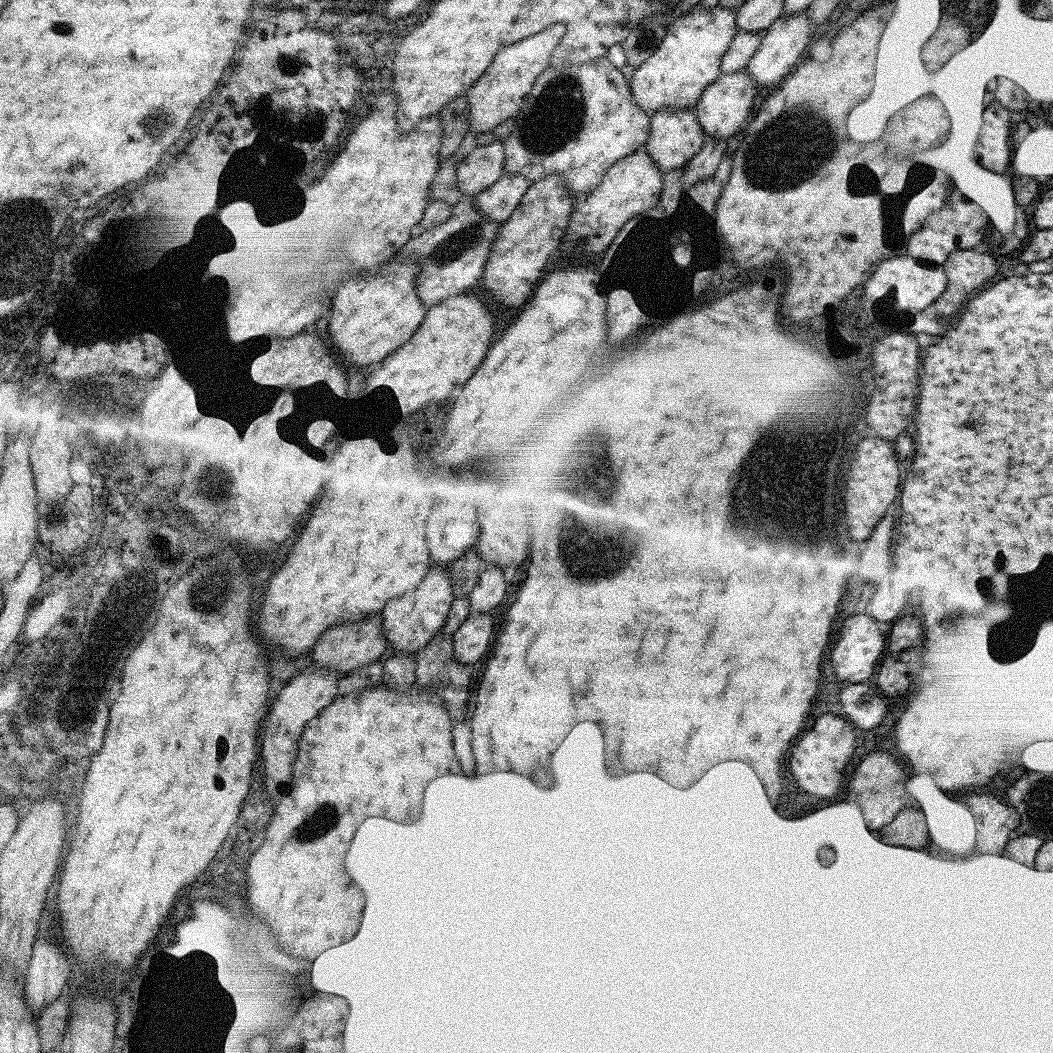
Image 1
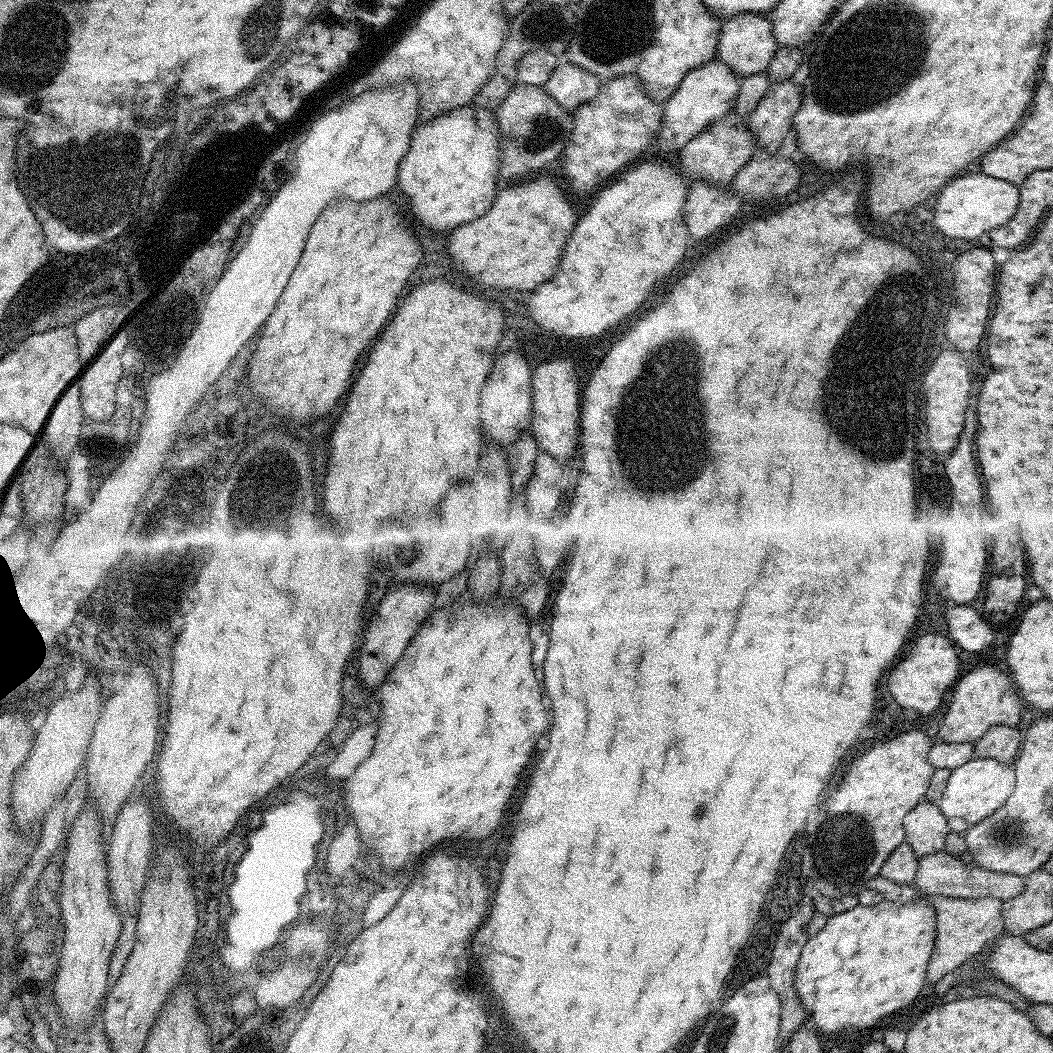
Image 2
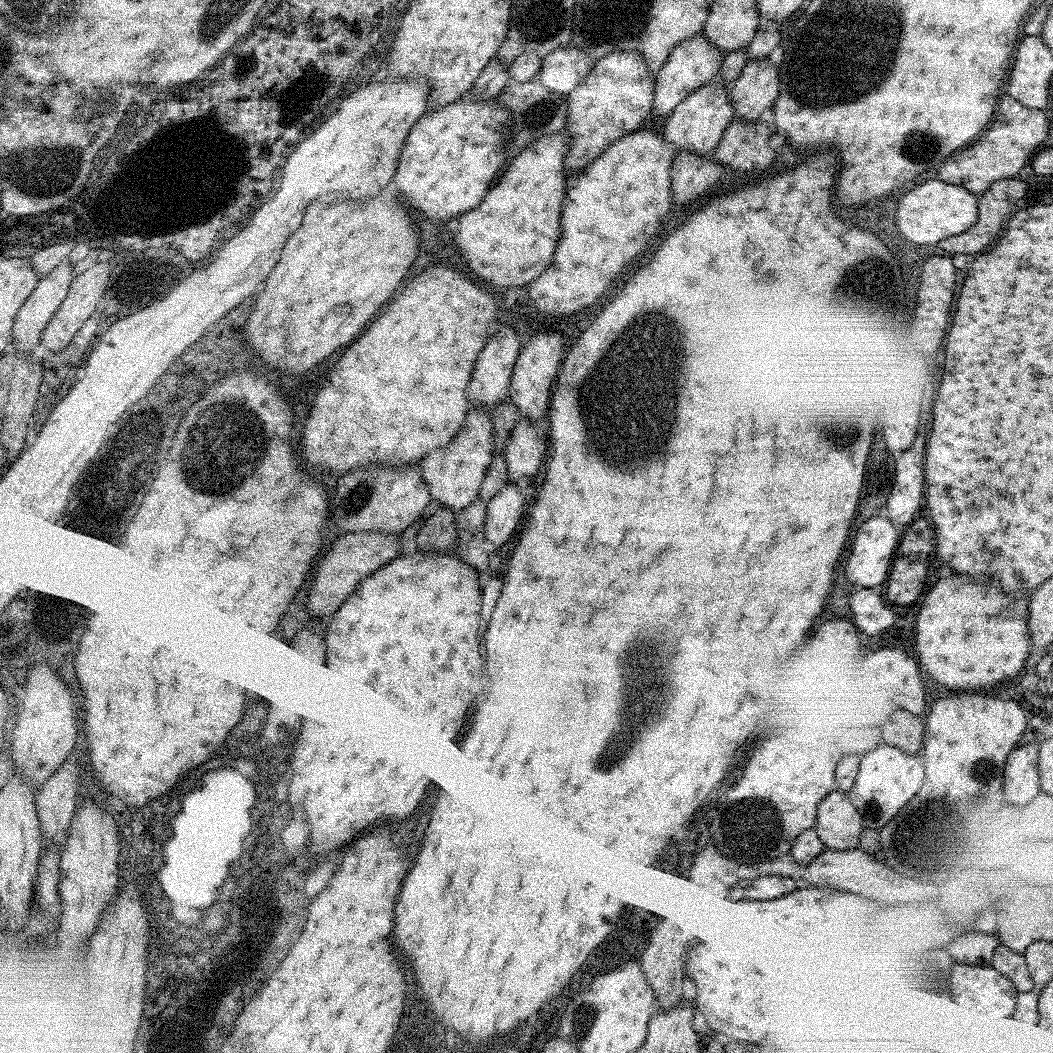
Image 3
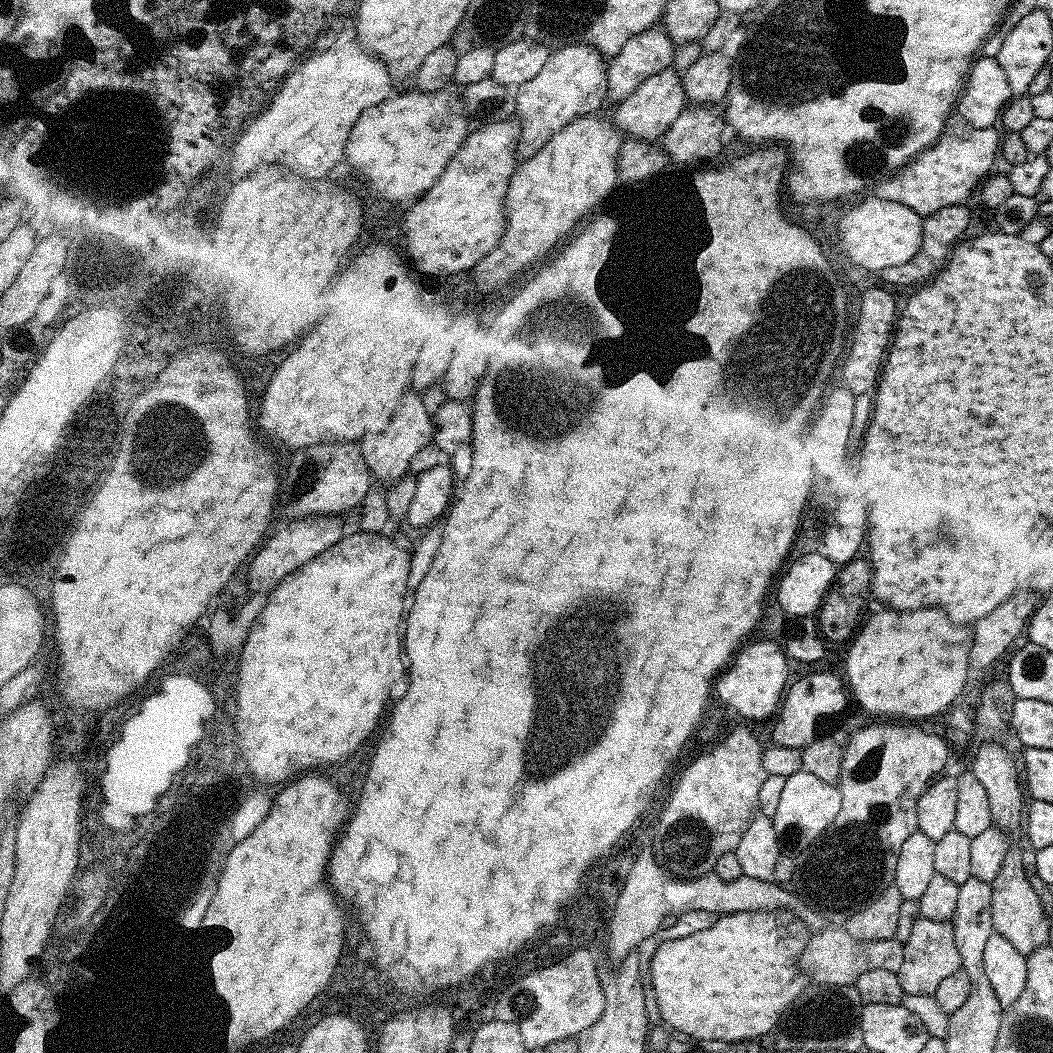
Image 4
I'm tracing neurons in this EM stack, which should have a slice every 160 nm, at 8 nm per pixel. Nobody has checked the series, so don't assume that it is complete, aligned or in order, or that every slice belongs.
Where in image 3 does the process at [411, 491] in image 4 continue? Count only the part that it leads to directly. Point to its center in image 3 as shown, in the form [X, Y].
[470, 524]

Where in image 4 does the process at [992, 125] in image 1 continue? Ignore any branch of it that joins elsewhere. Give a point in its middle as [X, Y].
[988, 90]

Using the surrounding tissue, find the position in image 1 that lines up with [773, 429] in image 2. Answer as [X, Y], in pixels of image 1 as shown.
[696, 507]

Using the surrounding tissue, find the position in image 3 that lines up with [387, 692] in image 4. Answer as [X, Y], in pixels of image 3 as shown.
[476, 692]

